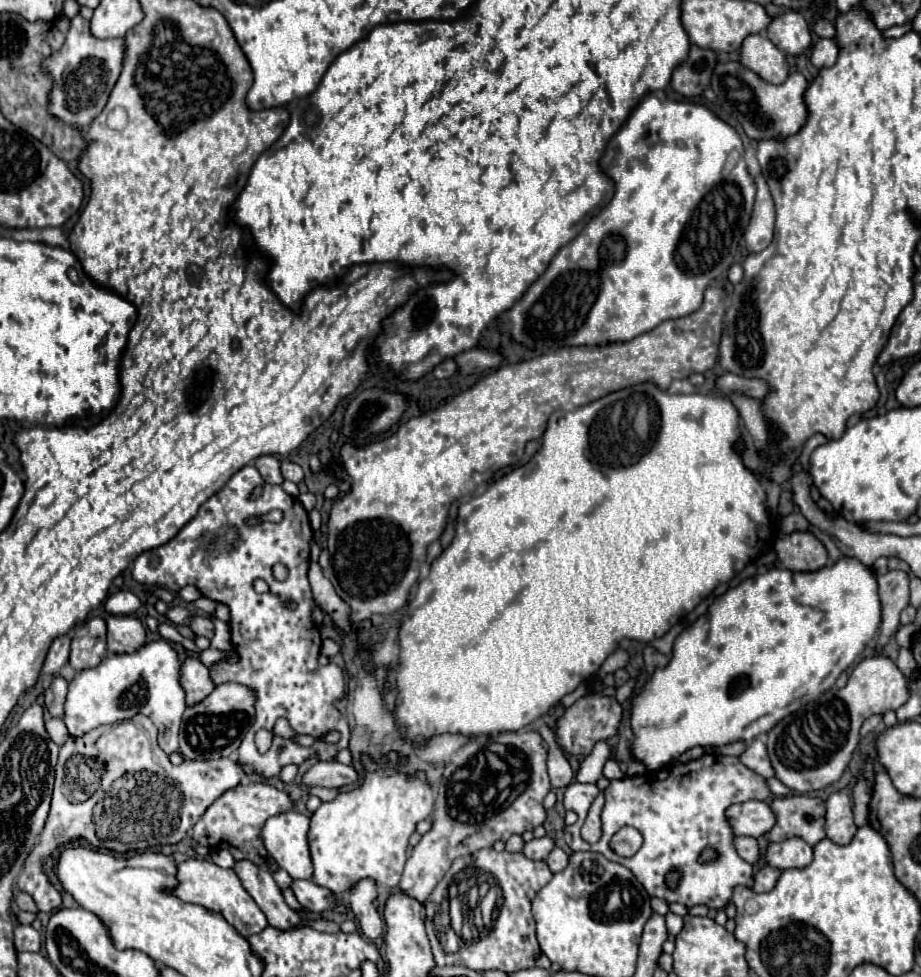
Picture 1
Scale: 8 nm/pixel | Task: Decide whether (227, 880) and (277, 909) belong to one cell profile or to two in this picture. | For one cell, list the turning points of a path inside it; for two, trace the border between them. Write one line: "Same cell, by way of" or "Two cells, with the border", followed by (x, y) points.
Two cells, with the border (234, 869), (245, 891), (253, 897), (259, 909), (265, 914), (268, 926)

